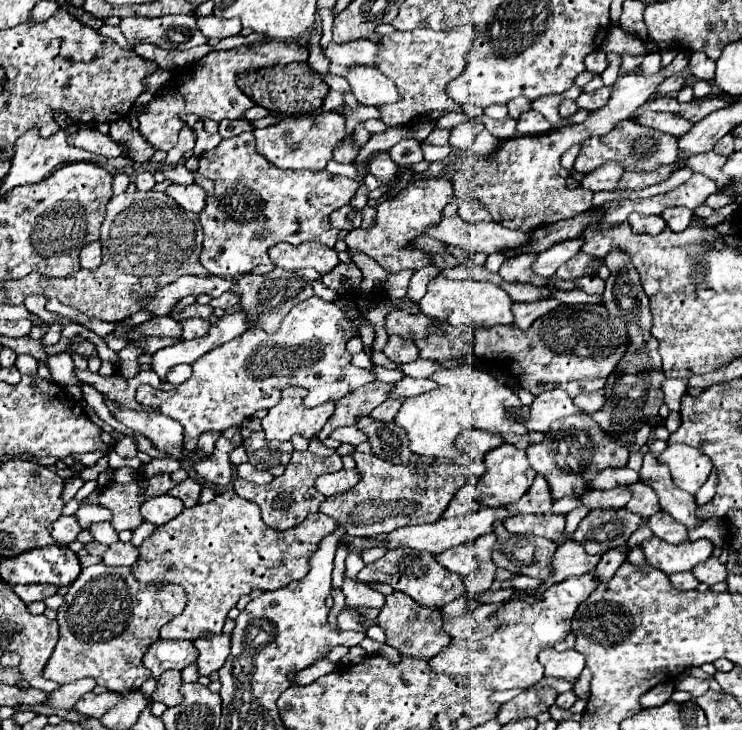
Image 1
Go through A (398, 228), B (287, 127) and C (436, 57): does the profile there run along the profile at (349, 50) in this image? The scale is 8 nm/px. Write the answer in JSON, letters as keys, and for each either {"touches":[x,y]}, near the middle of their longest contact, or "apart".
{"A":"apart","B":"apart","C":{"touches":[376,53]}}

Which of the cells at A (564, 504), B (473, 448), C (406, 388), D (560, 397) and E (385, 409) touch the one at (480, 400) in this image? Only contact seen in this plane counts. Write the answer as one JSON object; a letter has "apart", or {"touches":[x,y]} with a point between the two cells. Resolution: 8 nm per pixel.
{"A":"apart","B":{"touches":[477,429]},"C":{"touches":[427,390]},"D":{"touches":[525,426]},"E":{"touches":[398,409]}}

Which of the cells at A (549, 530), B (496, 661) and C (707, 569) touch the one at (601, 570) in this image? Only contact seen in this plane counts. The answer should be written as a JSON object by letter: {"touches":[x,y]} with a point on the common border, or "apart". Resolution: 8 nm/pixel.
{"A":"apart","B":{"touches":[595,577]},"C":"apart"}

